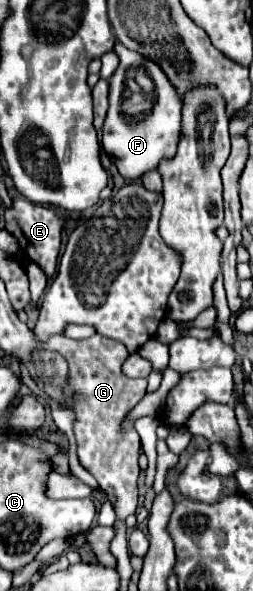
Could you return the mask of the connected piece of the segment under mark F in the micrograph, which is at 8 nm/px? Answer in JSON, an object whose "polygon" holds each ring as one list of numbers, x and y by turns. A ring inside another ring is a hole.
{"polygon":[[115,45,113,51,119,57,119,67,113,73,113,77,109,79,109,111,105,117,101,143,103,143,103,149,115,159,119,173,127,181,137,181,137,179,141,179,141,175,145,171,157,169,157,165,163,157,171,157,175,153,179,129,181,129,181,99,177,95,177,89,173,87,173,83,169,81,169,77,163,73,163,69,157,63,153,63,151,59,145,59,145,55,141,55,139,51,129,51,123,45],[137,73,143,73,151,79,155,101,153,101,151,113,145,119,141,119,137,123,127,123,121,113,123,93,125,93,125,89,129,89,127,79]]}

